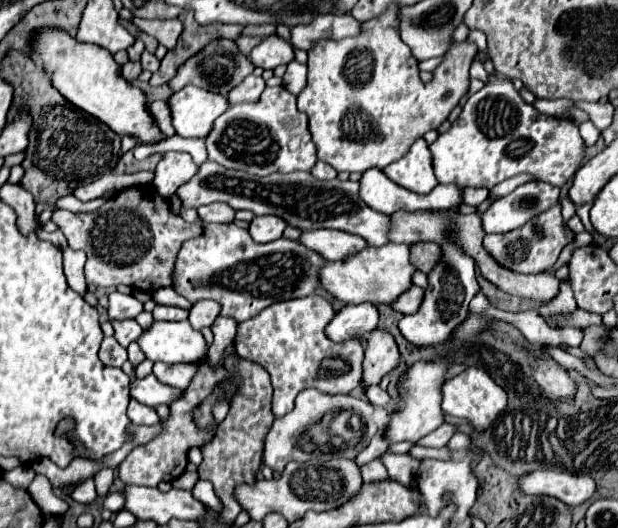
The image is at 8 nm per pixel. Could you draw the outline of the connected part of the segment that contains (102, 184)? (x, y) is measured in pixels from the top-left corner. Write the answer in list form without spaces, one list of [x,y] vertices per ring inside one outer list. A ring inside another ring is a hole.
[[[105,173],[103,177],[99,177],[97,181],[93,181],[89,185],[79,185],[77,189],[73,189],[73,195],[79,201],[91,201],[91,199],[101,197],[107,189],[113,189],[111,187],[111,173]]]

